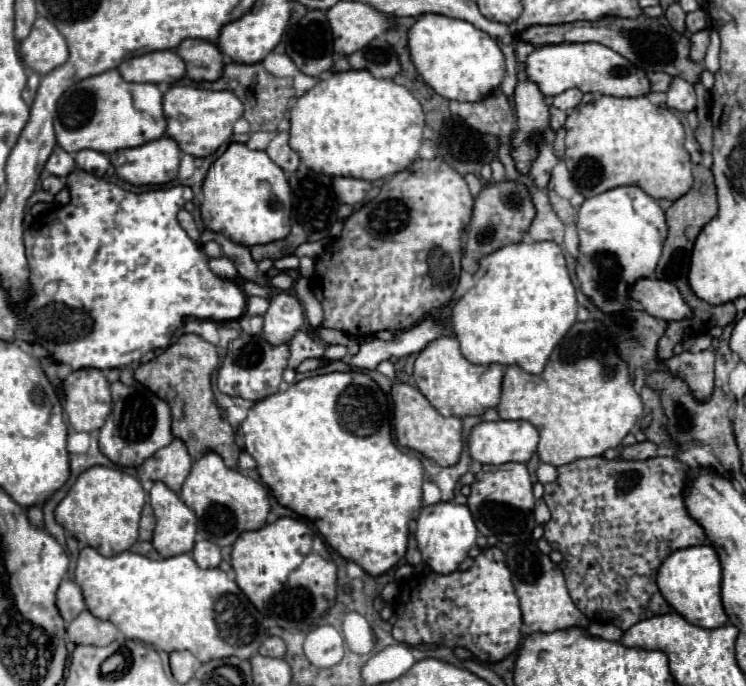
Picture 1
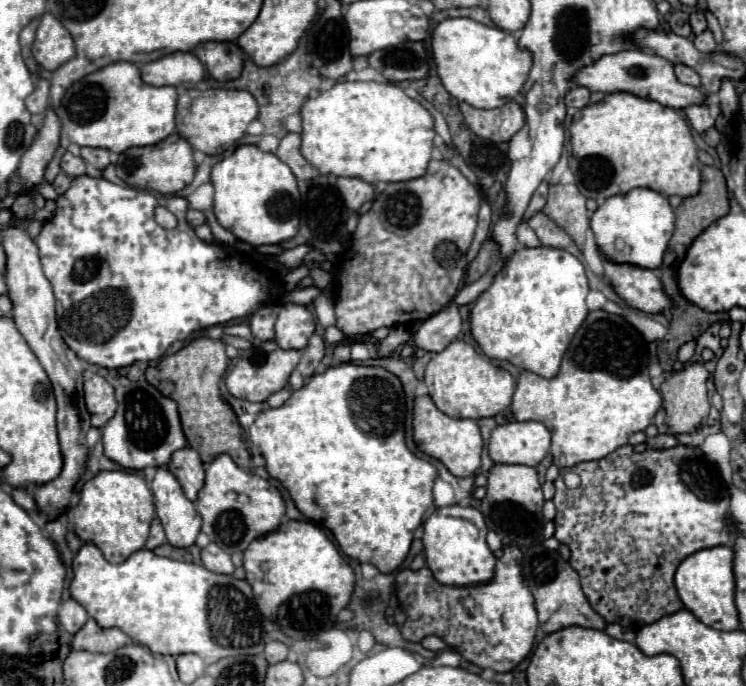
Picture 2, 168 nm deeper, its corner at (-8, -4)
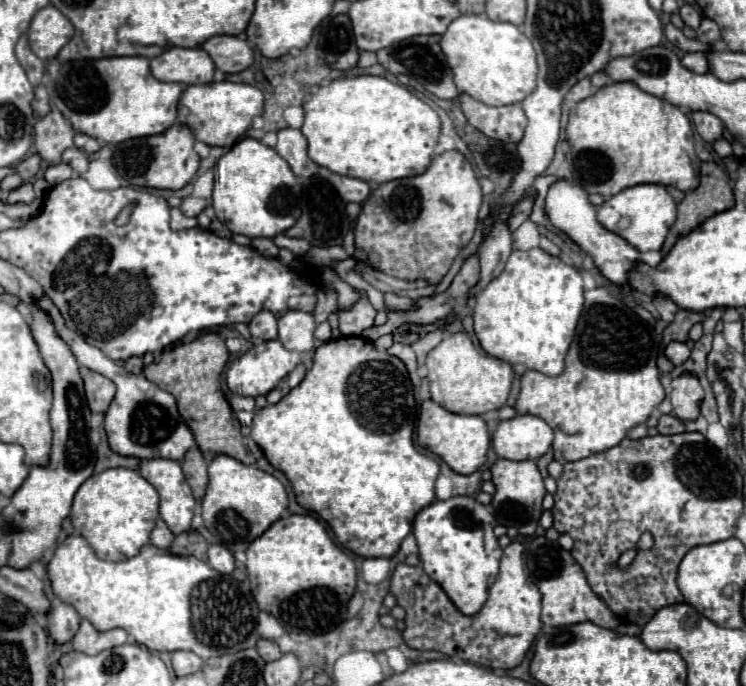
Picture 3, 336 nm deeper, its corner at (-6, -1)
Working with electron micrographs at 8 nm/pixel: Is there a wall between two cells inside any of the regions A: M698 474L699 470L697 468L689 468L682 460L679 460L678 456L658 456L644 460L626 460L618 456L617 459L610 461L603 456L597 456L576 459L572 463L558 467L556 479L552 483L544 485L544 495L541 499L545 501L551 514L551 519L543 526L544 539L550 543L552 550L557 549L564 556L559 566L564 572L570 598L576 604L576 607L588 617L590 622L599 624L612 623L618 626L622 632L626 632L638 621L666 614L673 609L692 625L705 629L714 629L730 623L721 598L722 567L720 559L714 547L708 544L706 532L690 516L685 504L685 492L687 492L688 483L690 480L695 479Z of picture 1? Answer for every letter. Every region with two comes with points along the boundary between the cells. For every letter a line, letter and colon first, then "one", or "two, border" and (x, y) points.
A: two, border (707, 543), (679, 548), (660, 565), (656, 583), (659, 592), (672, 608)

